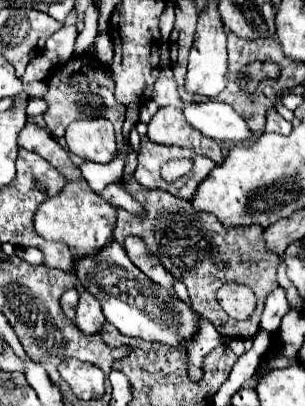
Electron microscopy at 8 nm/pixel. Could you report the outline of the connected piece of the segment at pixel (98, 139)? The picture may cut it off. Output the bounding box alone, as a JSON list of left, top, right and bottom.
[65,118,117,164]

